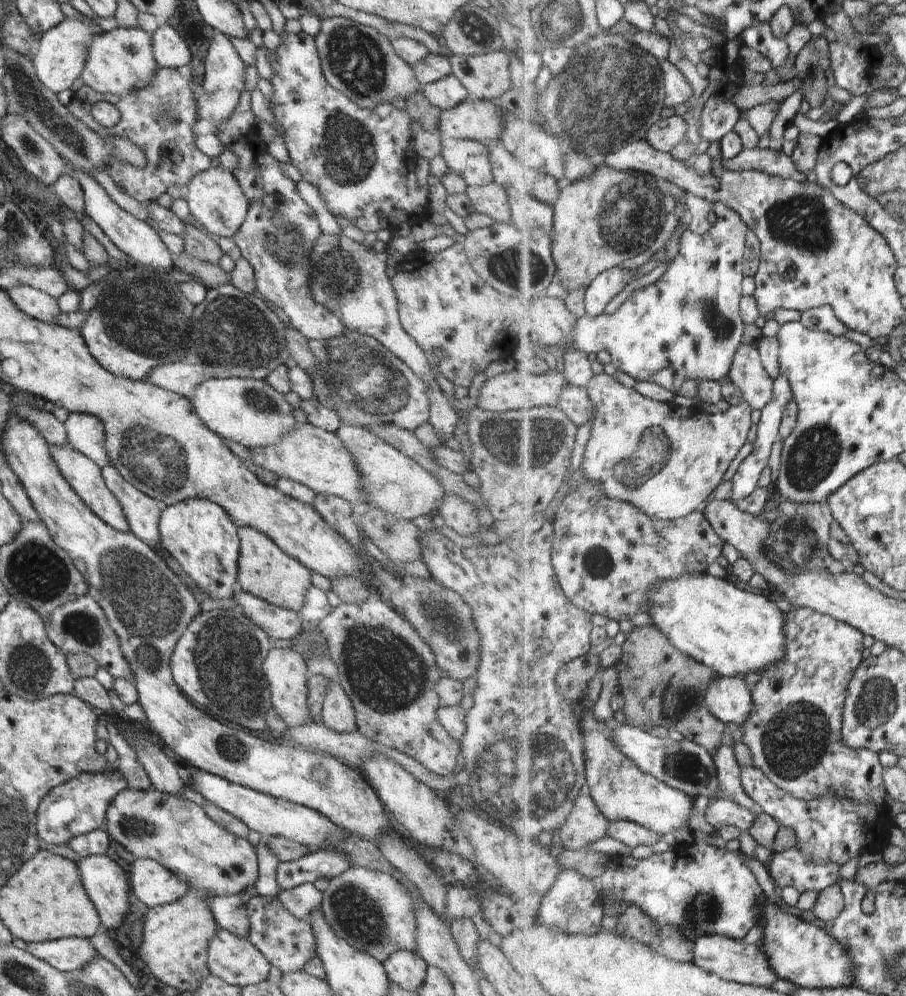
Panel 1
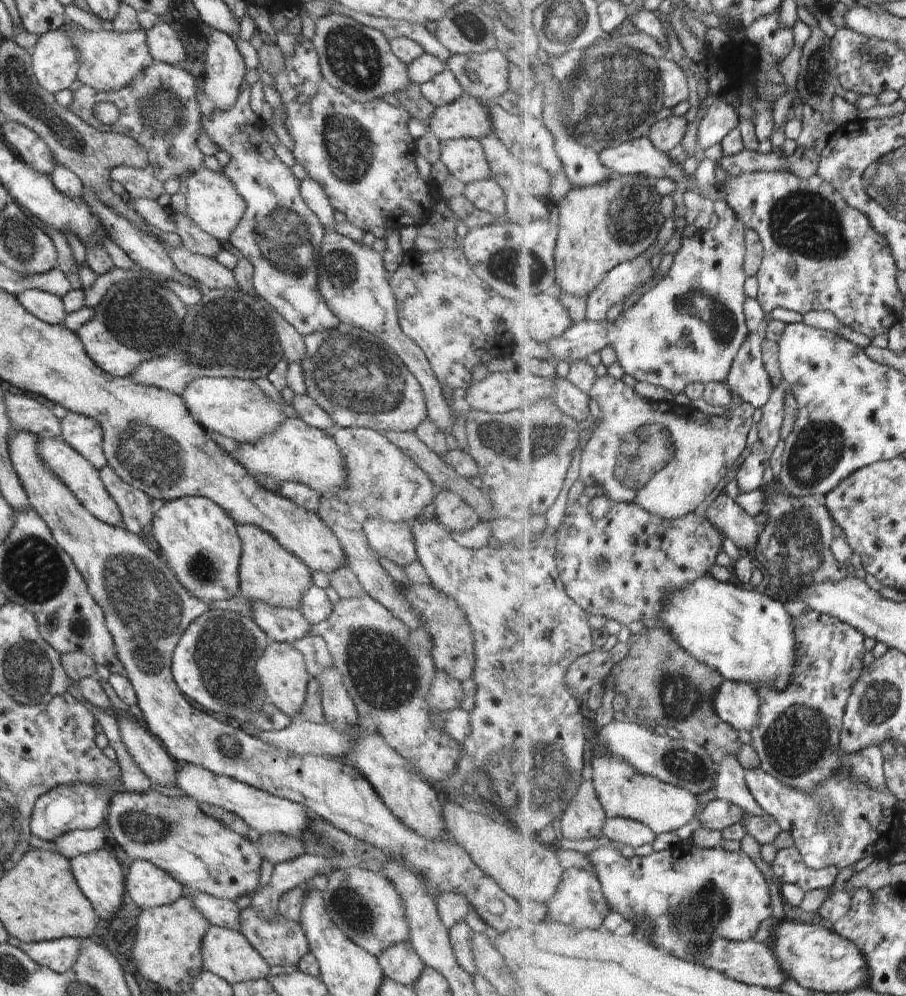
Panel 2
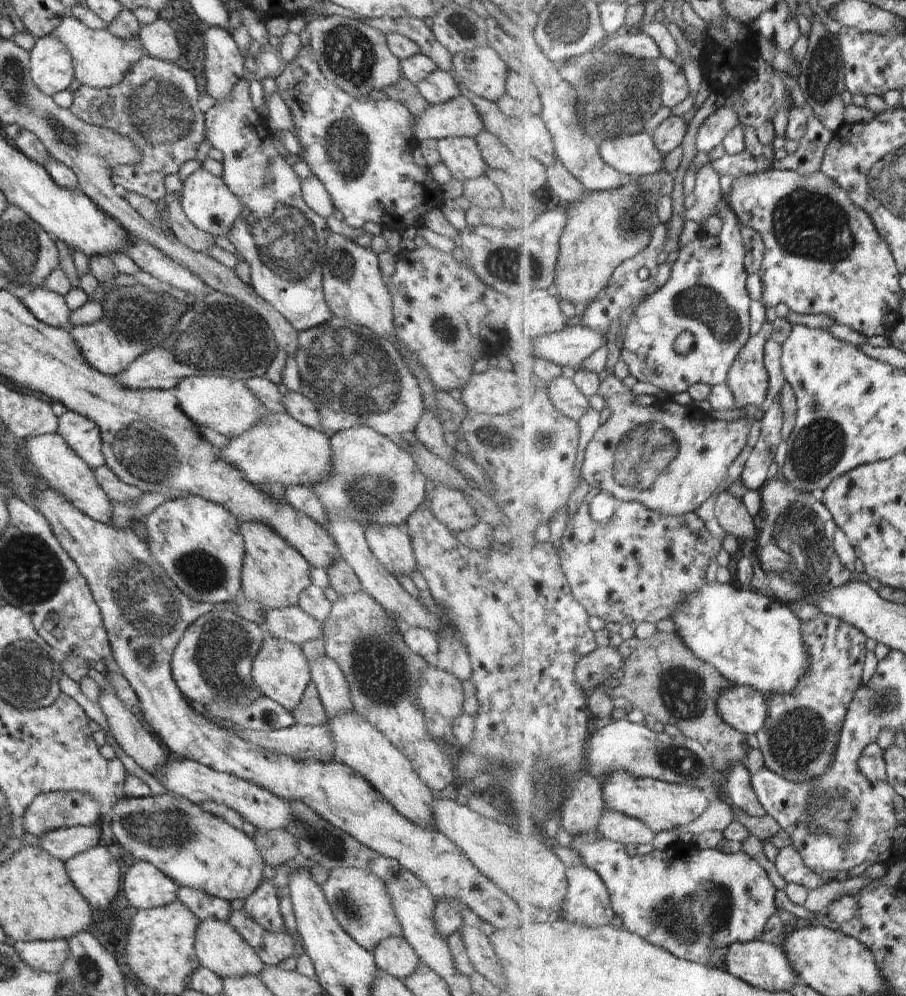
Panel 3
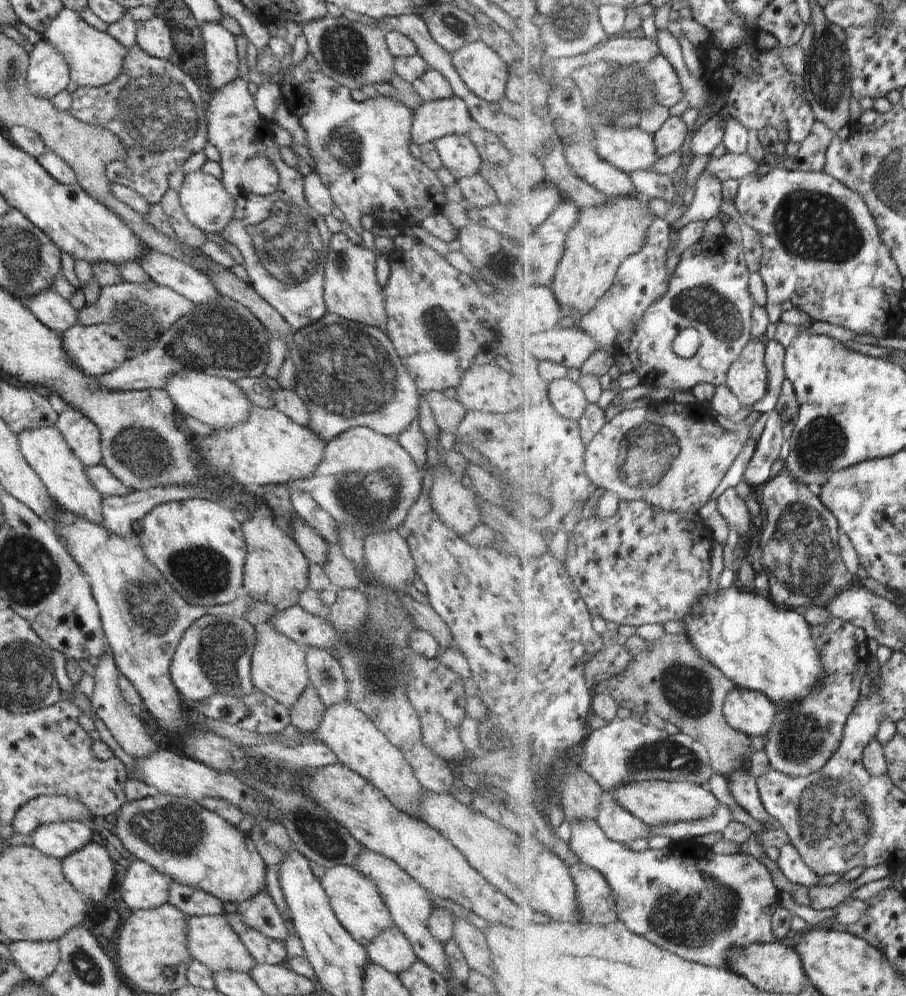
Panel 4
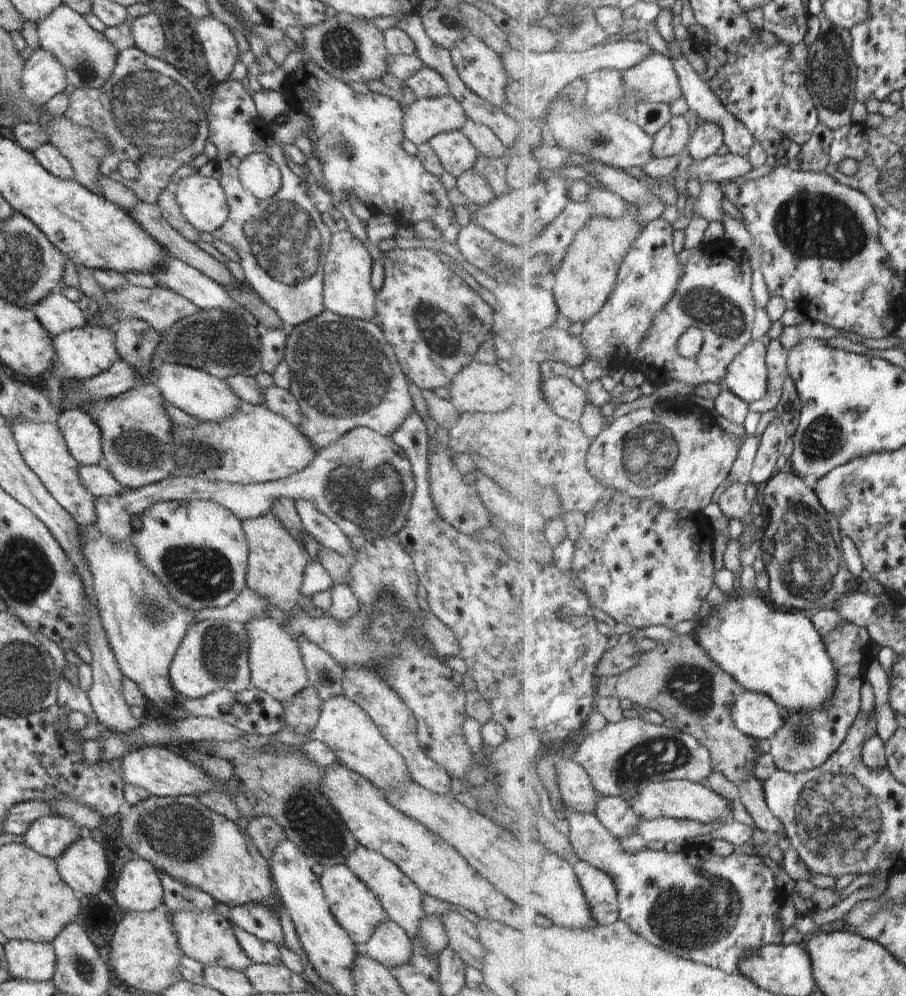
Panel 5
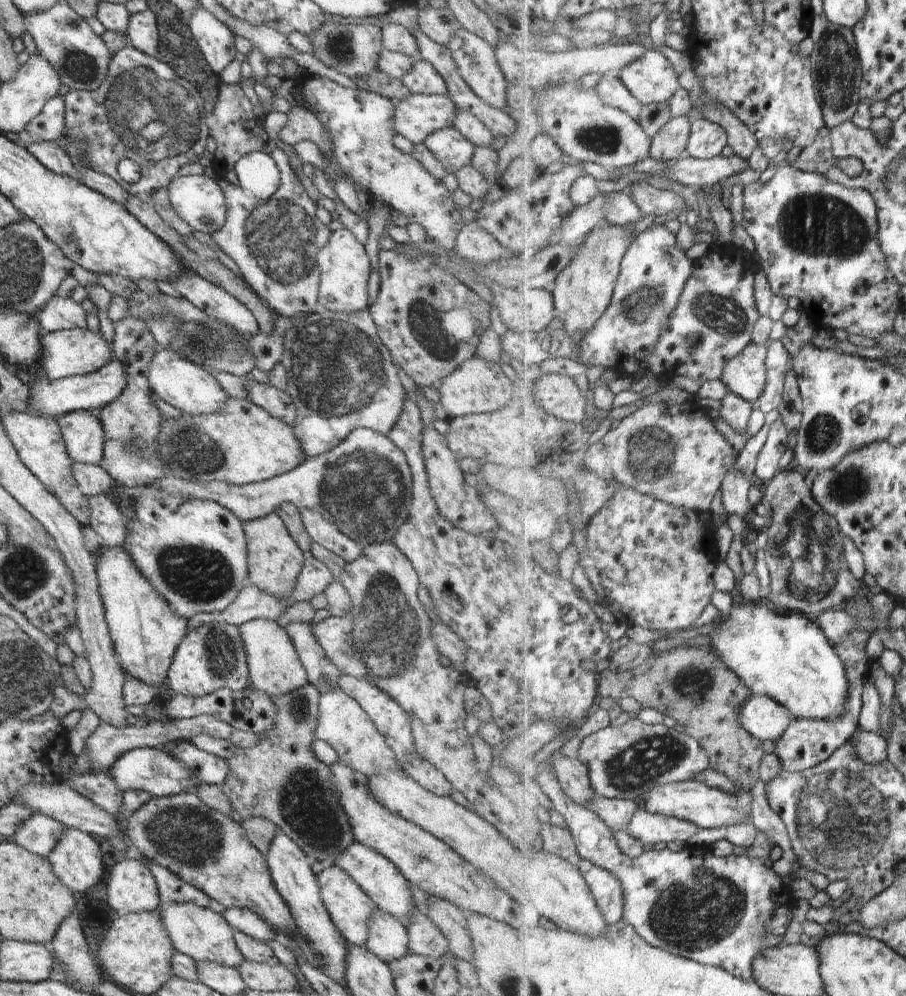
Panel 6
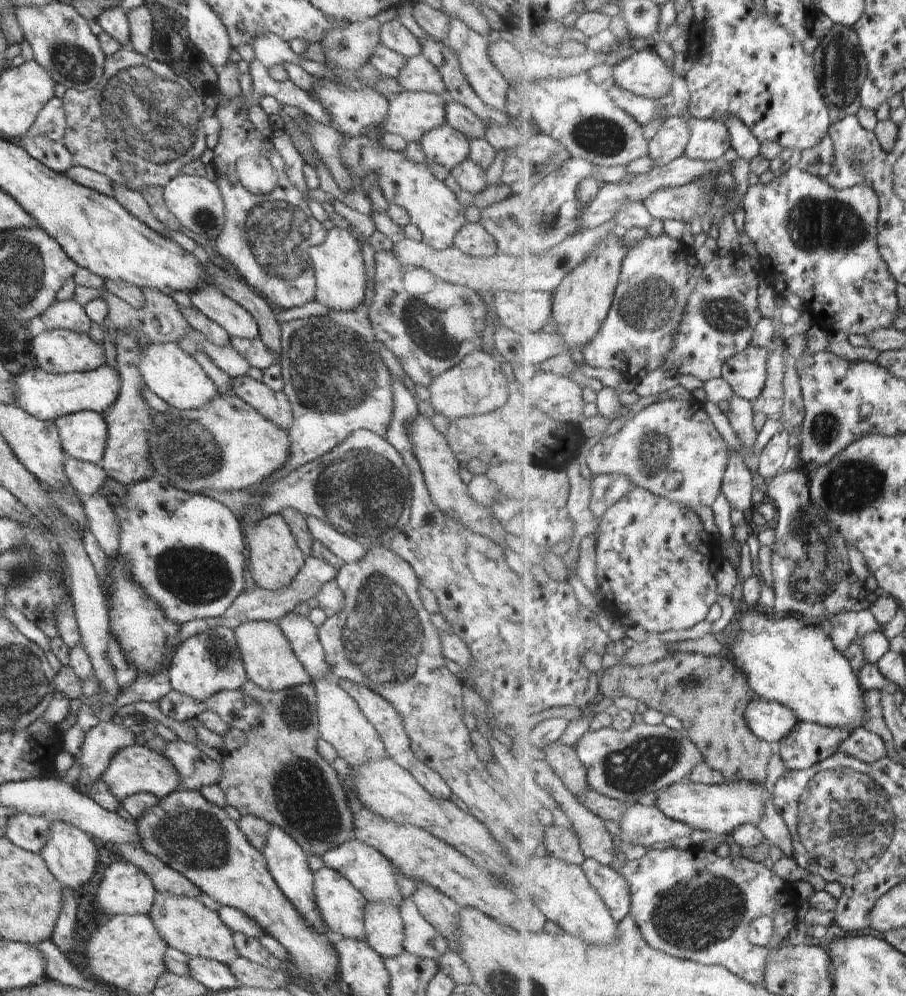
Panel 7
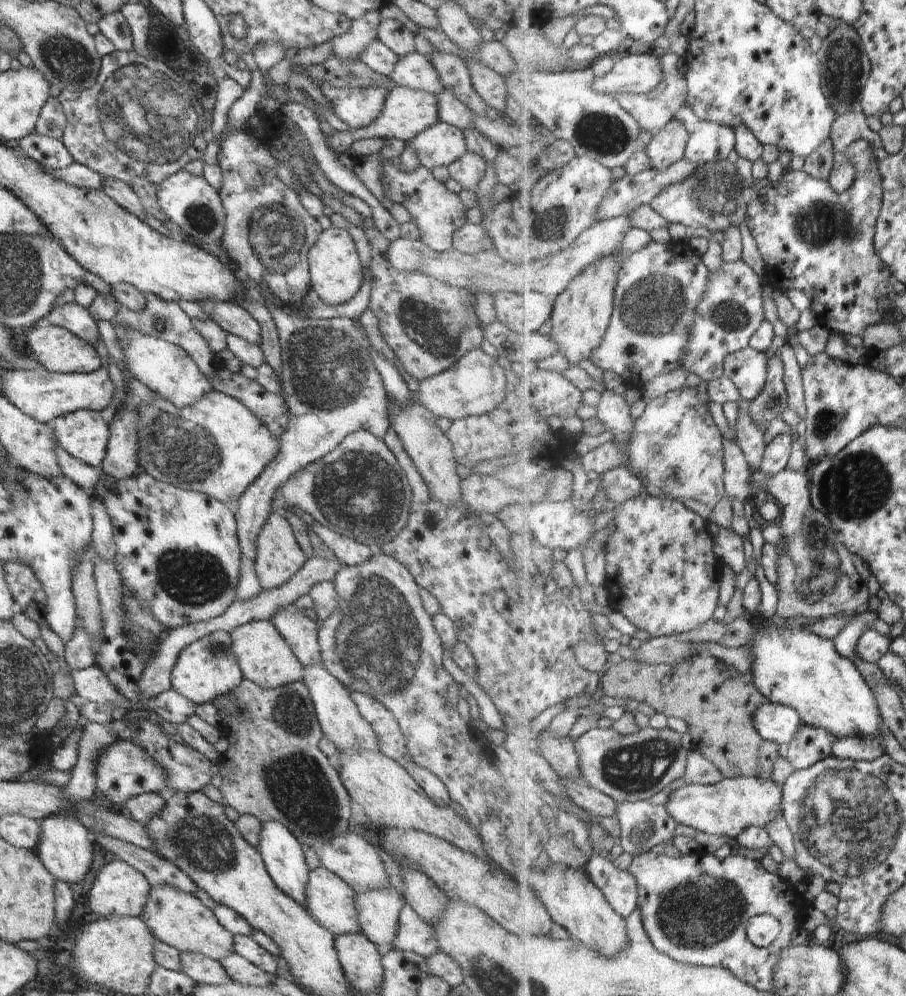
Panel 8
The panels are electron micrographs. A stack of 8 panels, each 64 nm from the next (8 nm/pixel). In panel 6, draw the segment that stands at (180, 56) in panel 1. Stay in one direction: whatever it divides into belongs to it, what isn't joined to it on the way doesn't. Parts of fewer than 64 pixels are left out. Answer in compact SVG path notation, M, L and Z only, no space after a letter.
M153 9L131 15L126 32L130 46L151 57L159 55L161 46L157 16Z

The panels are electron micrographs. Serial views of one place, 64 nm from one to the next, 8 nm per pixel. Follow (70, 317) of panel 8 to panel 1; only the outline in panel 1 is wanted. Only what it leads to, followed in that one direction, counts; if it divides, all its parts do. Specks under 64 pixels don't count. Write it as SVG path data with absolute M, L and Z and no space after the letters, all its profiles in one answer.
M14 285L7 293L22 312L43 323L54 324L61 313L55 298L31 286Z

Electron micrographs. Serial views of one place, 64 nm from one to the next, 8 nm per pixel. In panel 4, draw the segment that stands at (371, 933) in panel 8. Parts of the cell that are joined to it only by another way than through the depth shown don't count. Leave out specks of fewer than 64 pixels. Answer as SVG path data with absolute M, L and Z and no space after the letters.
M396 926L382 931L366 950L372 963L395 975L408 970L418 960L412 945Z

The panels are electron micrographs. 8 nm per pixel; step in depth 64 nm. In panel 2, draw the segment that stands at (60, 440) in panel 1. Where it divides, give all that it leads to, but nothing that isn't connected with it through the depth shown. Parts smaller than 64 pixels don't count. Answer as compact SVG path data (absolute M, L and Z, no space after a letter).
M4 392L6 418L10 420L13 432L30 432L40 438L61 438L60 421L47 406L34 398Z

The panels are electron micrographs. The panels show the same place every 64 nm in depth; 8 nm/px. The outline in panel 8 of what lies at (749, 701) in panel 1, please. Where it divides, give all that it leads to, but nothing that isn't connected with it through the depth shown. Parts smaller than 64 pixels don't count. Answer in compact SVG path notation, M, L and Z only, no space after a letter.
M768 701L755 714L756 728L766 740L790 744L796 739L806 722L794 707Z

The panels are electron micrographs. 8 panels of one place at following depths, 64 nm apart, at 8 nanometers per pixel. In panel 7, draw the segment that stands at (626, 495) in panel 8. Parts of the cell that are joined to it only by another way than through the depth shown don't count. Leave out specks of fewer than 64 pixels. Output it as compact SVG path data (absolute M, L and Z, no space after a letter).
M595 475L589 480L593 487L590 508L597 512L608 510L636 489L633 480L626 475Z

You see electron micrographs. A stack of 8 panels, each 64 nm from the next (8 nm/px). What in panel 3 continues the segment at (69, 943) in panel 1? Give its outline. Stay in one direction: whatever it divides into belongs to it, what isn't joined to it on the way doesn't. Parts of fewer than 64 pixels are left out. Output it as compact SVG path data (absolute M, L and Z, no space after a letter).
M66 939L54 941L17 941L12 946L34 972L58 973L70 956Z

